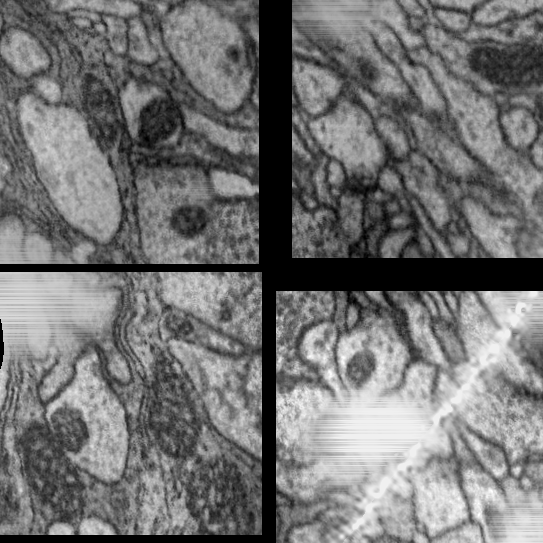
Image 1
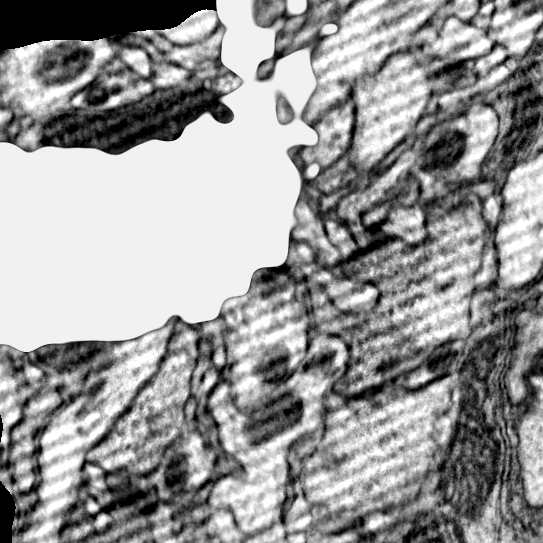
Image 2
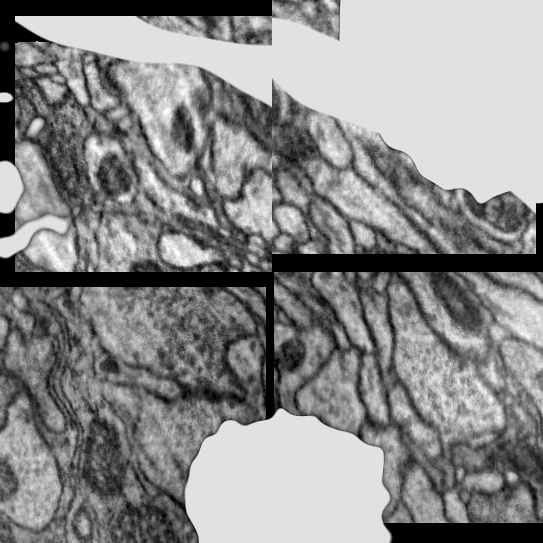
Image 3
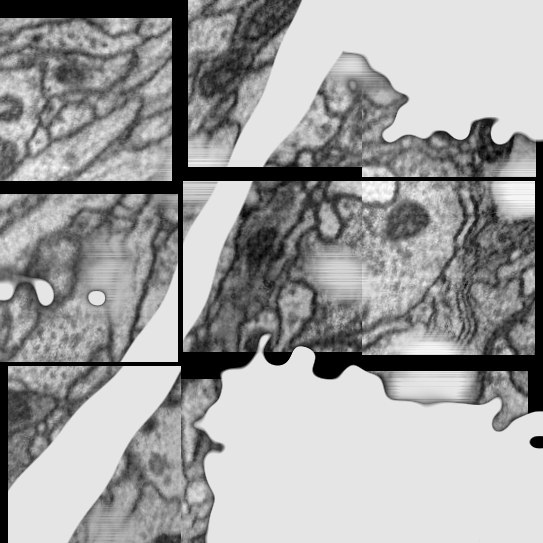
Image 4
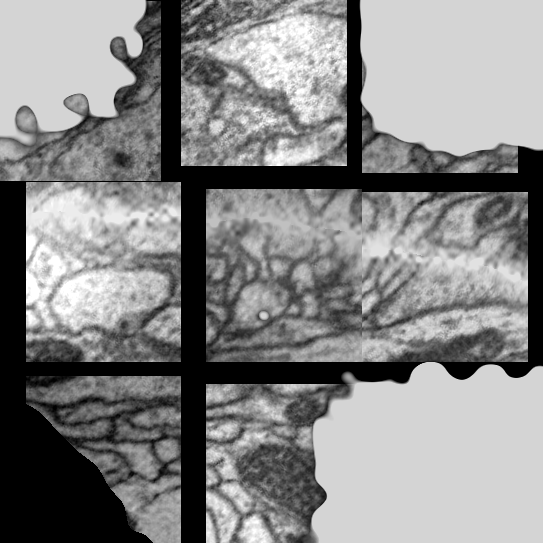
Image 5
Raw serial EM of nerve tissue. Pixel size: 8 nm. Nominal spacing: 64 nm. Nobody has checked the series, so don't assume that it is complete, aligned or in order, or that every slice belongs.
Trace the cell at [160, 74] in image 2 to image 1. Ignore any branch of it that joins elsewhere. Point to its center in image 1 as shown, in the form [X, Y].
[455, 21]

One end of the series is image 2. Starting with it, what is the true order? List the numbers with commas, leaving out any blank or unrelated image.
2, 5, 1, 3, 4

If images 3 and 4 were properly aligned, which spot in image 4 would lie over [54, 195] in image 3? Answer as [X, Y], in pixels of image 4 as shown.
[509, 155]

